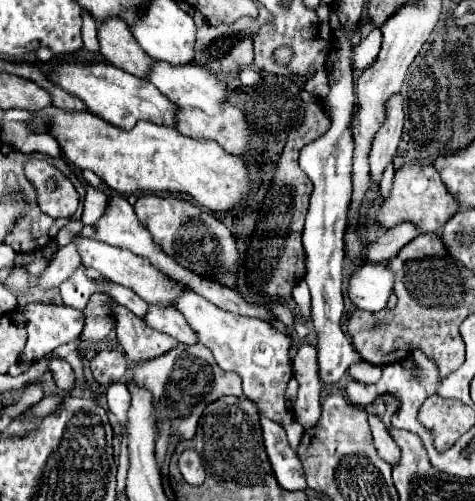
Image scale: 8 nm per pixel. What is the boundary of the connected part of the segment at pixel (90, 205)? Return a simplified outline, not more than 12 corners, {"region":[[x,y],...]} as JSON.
{"region":[[88,182],[82,222],[94,224],[106,208],[106,194]]}

